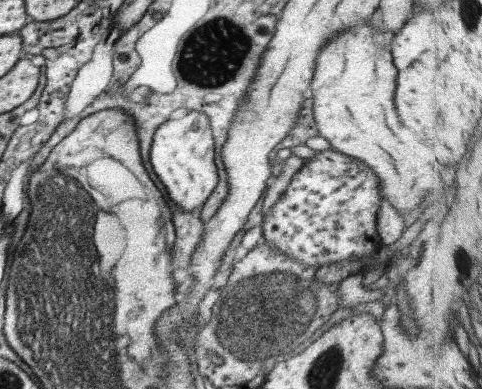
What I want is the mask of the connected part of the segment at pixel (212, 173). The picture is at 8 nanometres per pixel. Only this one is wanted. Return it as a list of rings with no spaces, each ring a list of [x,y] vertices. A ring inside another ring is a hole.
[[[198,110],[183,111],[175,114],[166,120],[159,129],[155,132],[153,144],[151,145],[150,162],[153,167],[153,172],[160,178],[167,198],[173,200],[175,204],[179,205],[187,212],[192,212],[195,208],[203,206],[215,188],[217,187],[220,165],[218,156],[216,154],[215,139],[213,139],[213,132],[211,132],[210,120],[207,115]]]

